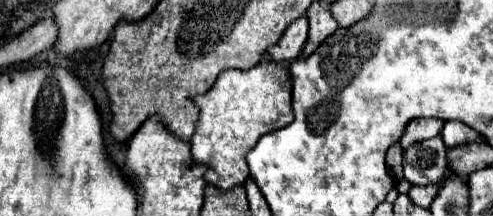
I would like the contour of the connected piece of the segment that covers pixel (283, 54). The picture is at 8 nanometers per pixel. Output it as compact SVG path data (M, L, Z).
M302 16L286 28L282 38L274 46L268 48L268 54L276 62L292 62L300 56L306 38L308 38L308 18Z

